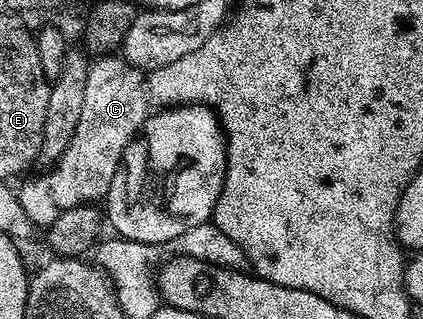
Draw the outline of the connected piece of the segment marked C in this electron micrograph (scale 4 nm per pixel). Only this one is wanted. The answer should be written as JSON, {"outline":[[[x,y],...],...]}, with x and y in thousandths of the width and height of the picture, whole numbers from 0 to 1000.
{"outline":[[[286,179],[232,182],[206,229],[206,292],[168,455],[158,455],[123,524],[97,542],[106,549],[64,564],[38,602],[64,680],[90,715],[106,718],[158,655],[236,639],[236,624],[241,633],[255,614],[262,567],[286,527],[296,461],[324,426],[355,348],[338,226]]]}

